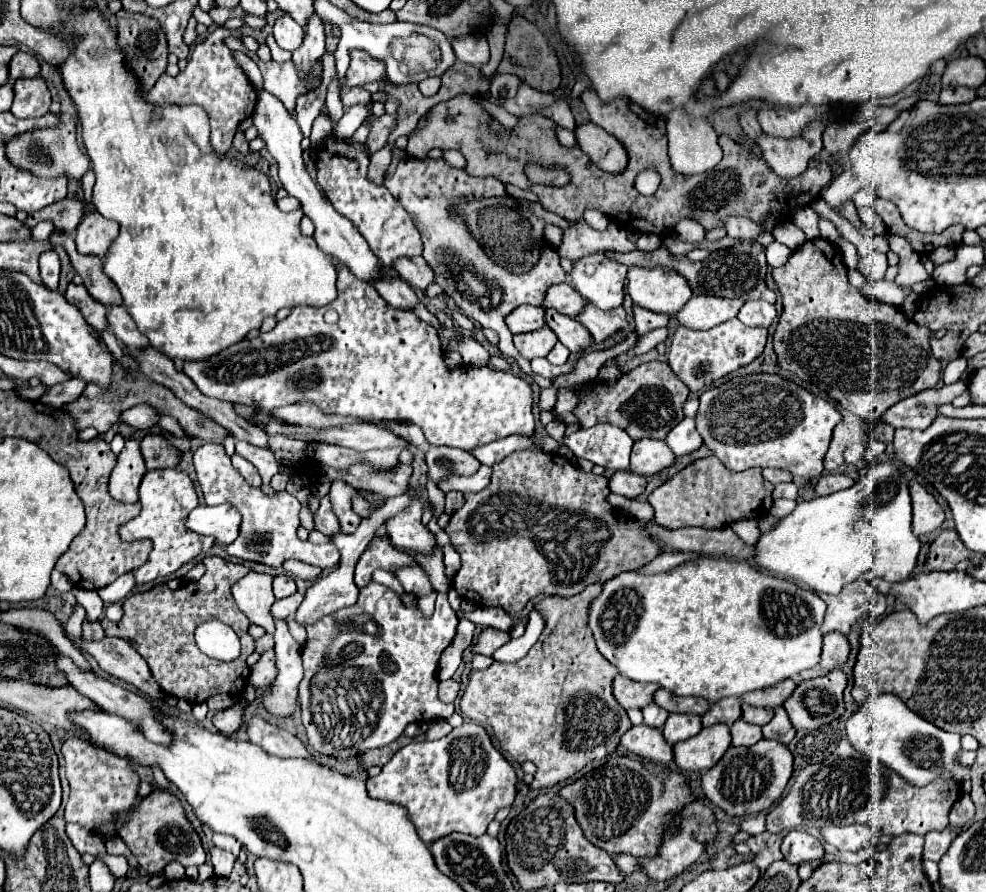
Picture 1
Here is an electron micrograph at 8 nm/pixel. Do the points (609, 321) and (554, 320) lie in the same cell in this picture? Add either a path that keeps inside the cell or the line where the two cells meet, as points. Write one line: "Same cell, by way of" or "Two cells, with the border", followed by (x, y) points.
Two cells, with the border (577, 319), (577, 321), (580, 322), (582, 326), (585, 326), (588, 329), (588, 332), (590, 332), (593, 340)

